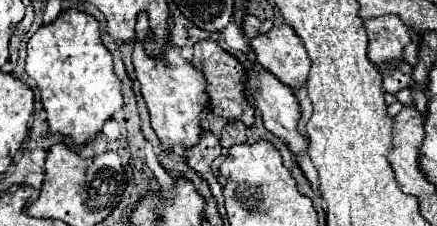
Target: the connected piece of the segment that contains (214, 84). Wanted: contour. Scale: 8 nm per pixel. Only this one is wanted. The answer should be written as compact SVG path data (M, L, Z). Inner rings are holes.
M208 39L208 41L198 41L194 45L194 57L192 63L202 69L206 81L208 81L208 107L214 115L224 117L226 121L242 121L244 125L252 125L254 123L254 109L250 107L250 103L244 97L244 67L238 63L238 59L234 55L230 55L228 51L224 51L216 41Z

